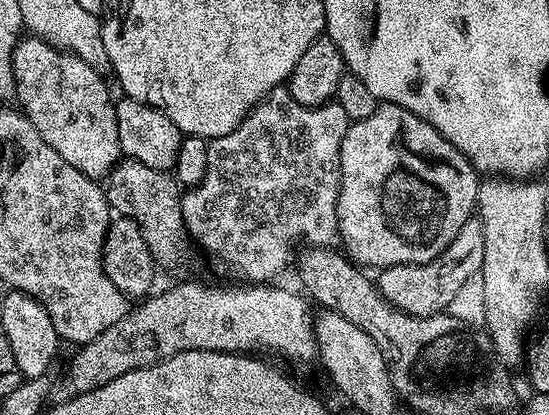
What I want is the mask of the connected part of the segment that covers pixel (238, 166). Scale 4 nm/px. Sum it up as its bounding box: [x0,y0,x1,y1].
[181,87,348,283]

